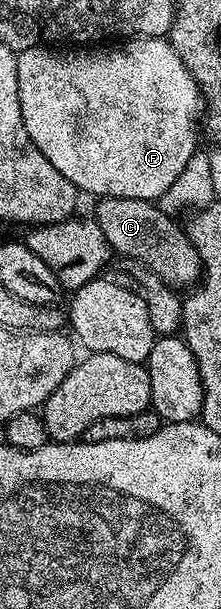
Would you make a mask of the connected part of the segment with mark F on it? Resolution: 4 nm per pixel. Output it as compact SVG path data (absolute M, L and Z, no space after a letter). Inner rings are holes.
M130 37L130 38L127 38L127 39L126 39L126 40L125 40L125 41L122 41L122 42L126 42L126 43L122 43L122 44L120 44L120 45L119 45L119 47L102 47L102 46L99 46L99 47L98 47L98 48L97 48L97 49L70 49L70 50L74 50L74 51L70 51L70 52L66 52L66 51L62 51L62 50L66 50L66 49L55 49L55 48L54 48L54 47L53 47L53 46L50 46L50 45L39 45L39 46L36 46L36 47L30 47L30 48L29 48L29 49L27 49L27 50L26 50L26 51L20 51L20 52L17 52L17 57L18 57L18 92L19 92L19 93L20 93L20 113L21 113L21 114L22 114L22 120L23 120L23 121L24 121L24 129L28 129L28 137L32 137L32 141L33 141L33 142L34 142L34 144L35 144L35 145L36 145L36 149L40 149L40 153L44 153L44 157L48 157L48 161L52 161L52 165L56 165L56 169L60 169L60 173L64 173L64 177L68 177L68 181L72 181L72 185L73 185L73 186L74 186L74 187L77 187L77 188L78 188L78 190L79 190L79 192L82 192L82 193L85 193L85 194L86 194L86 191L87 191L87 193L88 193L88 194L90 194L90 195L94 195L94 196L93 196L93 197L105 197L105 198L107 198L107 199L148 199L148 200L151 200L151 201L158 201L158 200L161 200L161 197L162 197L162 194L163 194L163 193L164 193L164 192L166 192L166 191L167 191L167 190L168 190L168 189L169 189L169 188L170 188L170 186L171 186L171 185L172 185L172 181L176 181L176 177L180 177L180 173L181 173L181 171L183 171L183 170L184 170L184 165L188 165L188 161L189 161L189 160L190 160L190 158L191 158L191 157L193 157L193 155L194 155L194 153L195 153L195 151L197 151L197 150L199 150L199 147L200 147L200 143L198 143L198 135L199 135L199 139L200 139L200 120L201 120L201 119L202 119L202 118L203 118L203 115L204 115L204 96L203 96L203 94L202 94L202 90L200 90L200 89L199 89L199 88L198 88L198 82L197 82L197 81L195 81L195 80L194 80L194 78L193 78L193 77L192 77L192 73L188 73L188 69L187 69L187 68L186 68L186 67L185 67L185 65L184 65L184 64L182 64L182 62L181 62L181 61L180 61L180 57L179 57L179 56L178 56L178 54L177 54L177 53L175 53L175 52L174 52L174 50L173 50L173 49L172 49L172 45L171 45L171 44L170 44L170 42L168 42L168 41L167 41L167 40L166 40L166 39L165 39L165 38L162 38L162 37Z

